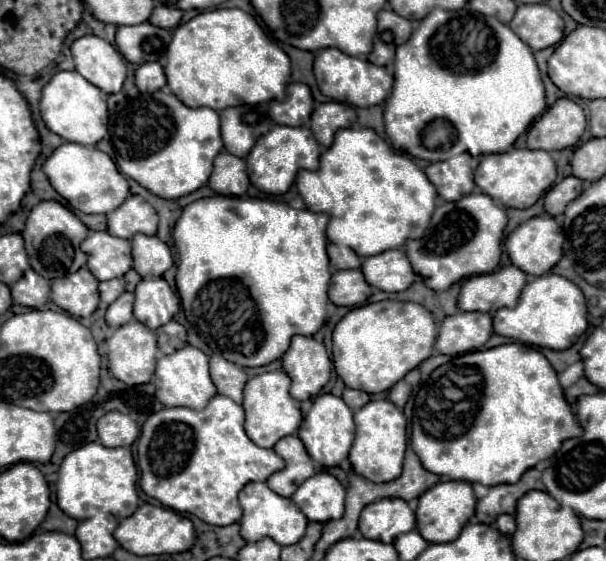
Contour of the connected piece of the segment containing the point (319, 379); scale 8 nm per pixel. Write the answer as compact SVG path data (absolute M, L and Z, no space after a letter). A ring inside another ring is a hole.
M294 336L290 342L288 352L282 356L282 368L290 376L290 396L296 400L308 400L314 394L318 394L330 380L332 374L332 362L322 342L316 342L312 336Z

